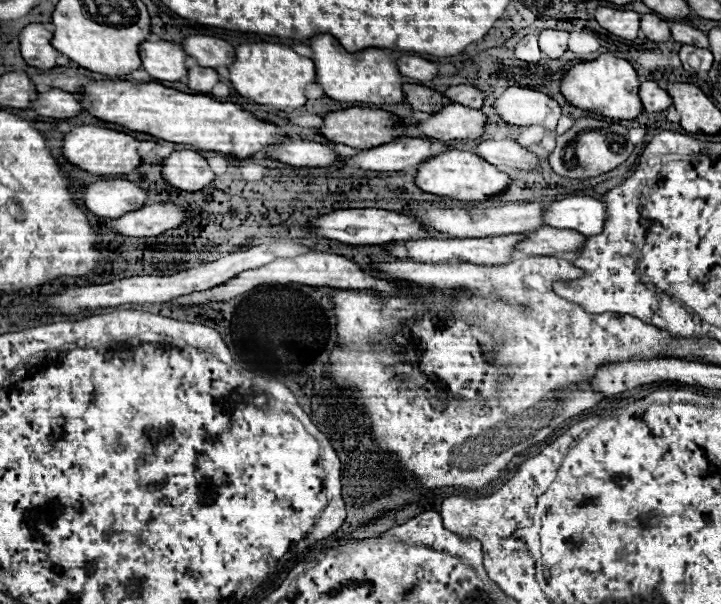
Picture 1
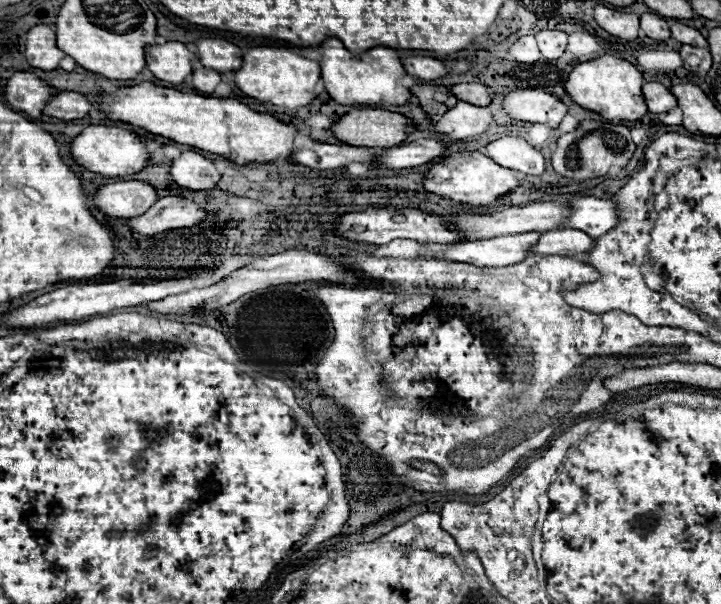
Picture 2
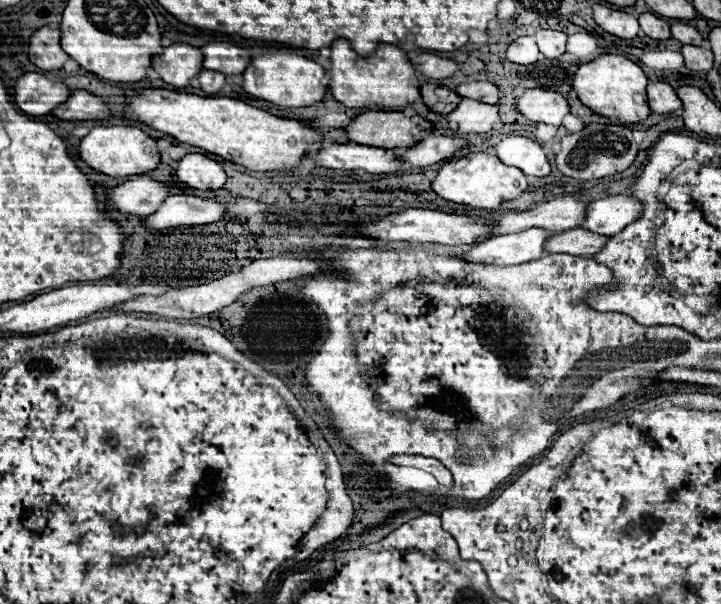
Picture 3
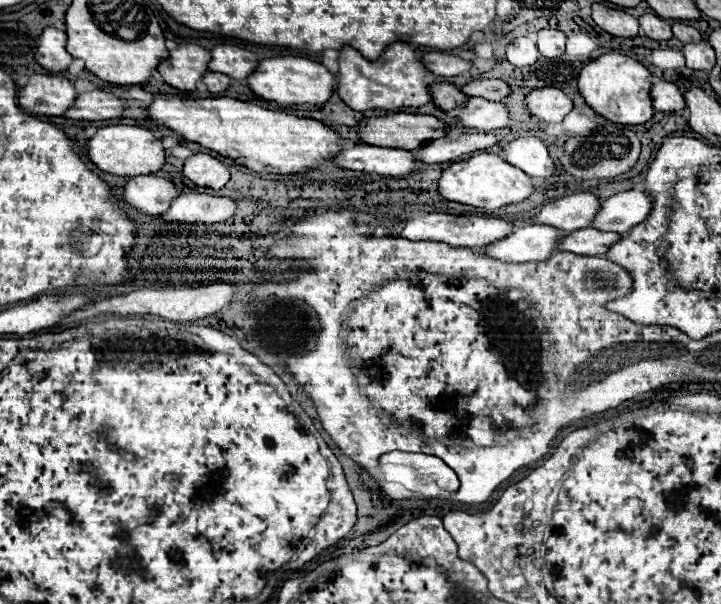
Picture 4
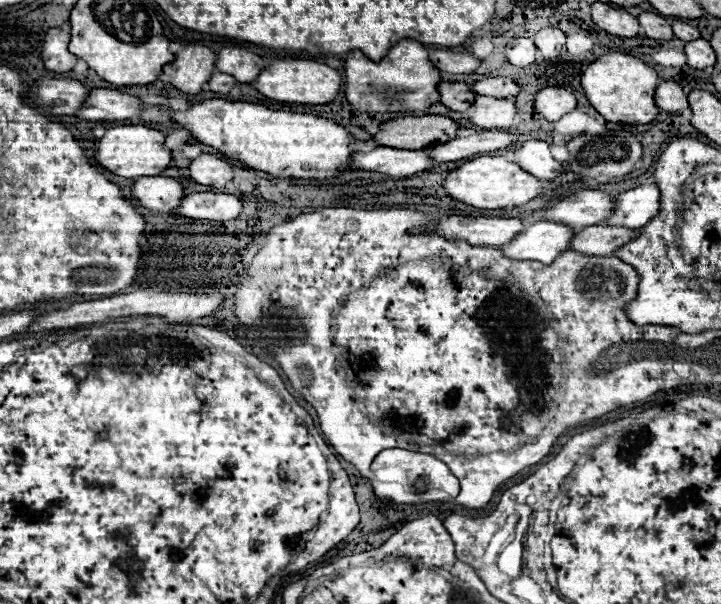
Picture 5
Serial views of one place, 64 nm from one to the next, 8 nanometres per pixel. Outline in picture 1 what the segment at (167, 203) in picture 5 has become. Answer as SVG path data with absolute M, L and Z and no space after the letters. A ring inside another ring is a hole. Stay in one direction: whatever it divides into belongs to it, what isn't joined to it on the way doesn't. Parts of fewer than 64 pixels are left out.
M102 180L86 186L78 194L86 208L102 218L120 218L146 206L148 194L128 180Z

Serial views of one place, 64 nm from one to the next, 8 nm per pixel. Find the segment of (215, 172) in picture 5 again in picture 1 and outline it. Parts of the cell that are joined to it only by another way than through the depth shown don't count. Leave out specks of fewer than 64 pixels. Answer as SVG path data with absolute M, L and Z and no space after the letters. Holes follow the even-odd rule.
M192 150L172 152L162 162L162 176L168 184L186 192L204 190L216 178L206 158L202 158L198 152L192 152Z

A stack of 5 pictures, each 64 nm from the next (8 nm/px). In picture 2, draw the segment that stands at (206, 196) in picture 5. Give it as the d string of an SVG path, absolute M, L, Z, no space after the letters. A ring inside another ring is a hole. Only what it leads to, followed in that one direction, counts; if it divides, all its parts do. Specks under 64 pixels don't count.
M166 196L160 198L148 212L136 218L128 218L128 226L138 234L160 234L172 228L190 228L204 222L210 216L206 208L190 198Z

